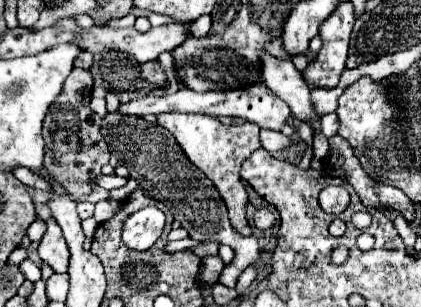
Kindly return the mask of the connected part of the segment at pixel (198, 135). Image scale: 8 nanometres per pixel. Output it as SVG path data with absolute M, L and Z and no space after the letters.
M164 113L158 115L158 123L166 127L178 141L178 145L184 149L188 159L214 183L218 193L222 195L228 211L230 221L242 235L250 235L250 223L246 219L246 189L240 177L240 165L252 153L260 147L258 131L260 127L256 123L242 123L242 125L222 125L216 117L210 115L182 115L182 113Z

